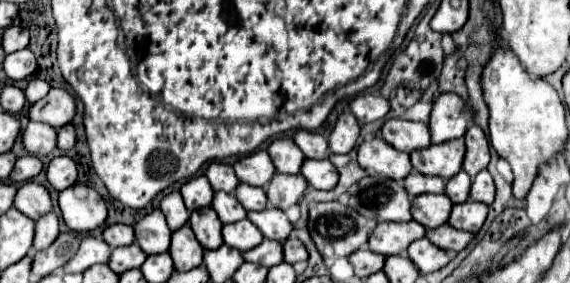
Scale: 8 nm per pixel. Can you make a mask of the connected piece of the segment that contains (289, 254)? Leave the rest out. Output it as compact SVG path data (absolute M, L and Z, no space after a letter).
M290 235L290 237L282 243L282 247L284 247L284 261L286 261L286 263L296 263L296 261L306 261L306 259L308 259L306 247L304 247L294 235Z

